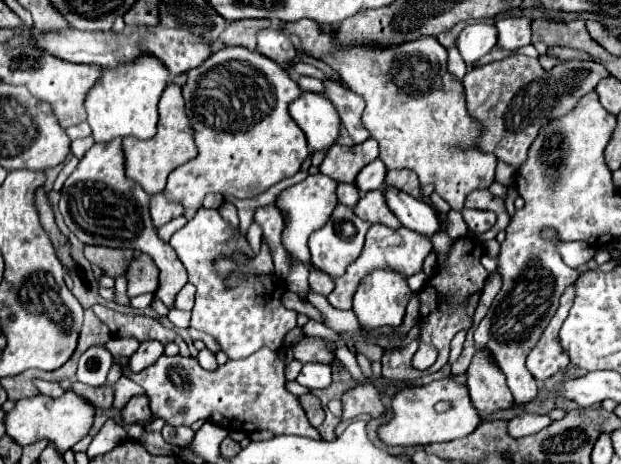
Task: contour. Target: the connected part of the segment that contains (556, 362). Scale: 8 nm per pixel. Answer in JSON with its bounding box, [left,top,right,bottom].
[526,287,574,381]

